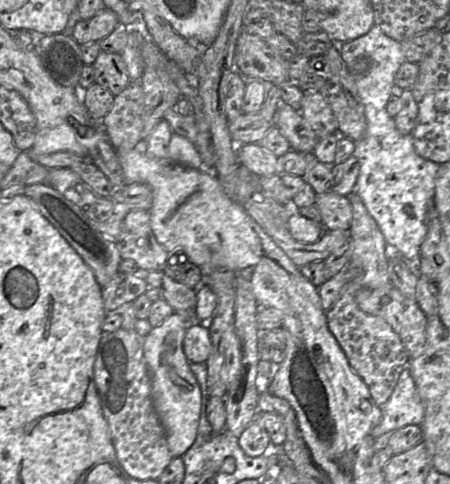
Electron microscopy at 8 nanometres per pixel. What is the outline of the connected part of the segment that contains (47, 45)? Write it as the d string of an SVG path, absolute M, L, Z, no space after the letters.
M63 31L45 35L34 45L33 50L57 84L76 88L83 67L80 46Z

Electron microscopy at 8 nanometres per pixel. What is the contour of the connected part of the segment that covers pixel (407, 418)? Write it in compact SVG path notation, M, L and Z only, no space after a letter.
M409 362L401 372L391 396L379 408L382 416L371 431L373 439L404 426L422 423L425 408L417 391Z

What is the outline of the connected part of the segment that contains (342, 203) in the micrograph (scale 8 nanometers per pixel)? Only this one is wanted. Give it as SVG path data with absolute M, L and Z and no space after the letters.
M332 191L315 194L322 226L325 230L348 230L352 219L350 199Z

